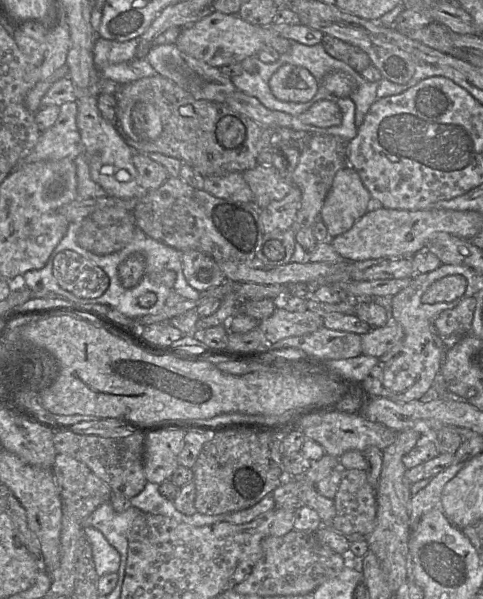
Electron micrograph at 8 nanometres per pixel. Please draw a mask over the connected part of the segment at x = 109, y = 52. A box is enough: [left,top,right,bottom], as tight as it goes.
[93,38,138,71]

